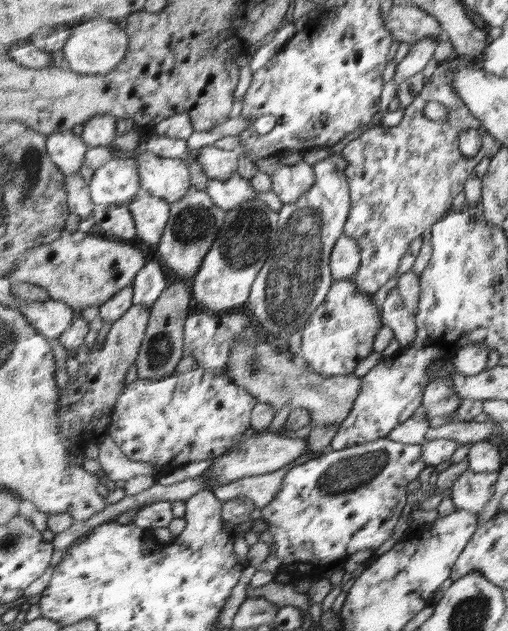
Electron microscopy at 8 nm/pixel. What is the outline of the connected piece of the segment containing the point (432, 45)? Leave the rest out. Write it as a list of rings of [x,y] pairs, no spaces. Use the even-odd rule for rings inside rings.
[[[442,37],[438,38],[438,40],[434,38],[422,38],[422,40],[418,40],[418,42],[410,46],[408,55],[400,61],[395,69],[394,84],[396,84],[397,89],[402,82],[416,75],[416,73],[420,73],[420,71],[426,67],[426,63],[432,59],[434,49],[436,49],[436,45],[438,45],[440,41],[442,41]]]

